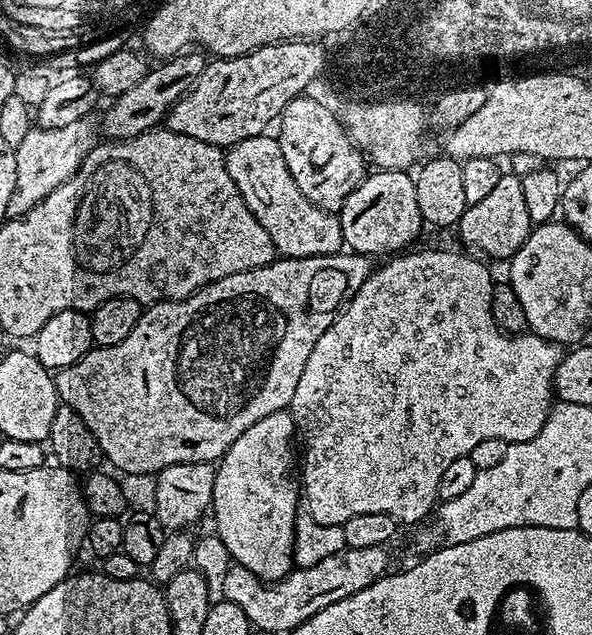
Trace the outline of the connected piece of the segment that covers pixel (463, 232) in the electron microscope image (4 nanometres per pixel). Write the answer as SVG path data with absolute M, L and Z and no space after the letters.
M504 174L500 182L496 182L496 187L482 201L467 204L456 225L456 233L458 232L459 238L467 244L465 245L467 249L475 248L470 250L475 253L483 252L478 253L483 257L495 256L503 262L509 261L520 250L525 240L529 238L531 229L528 205L524 203L522 177L513 174Z

